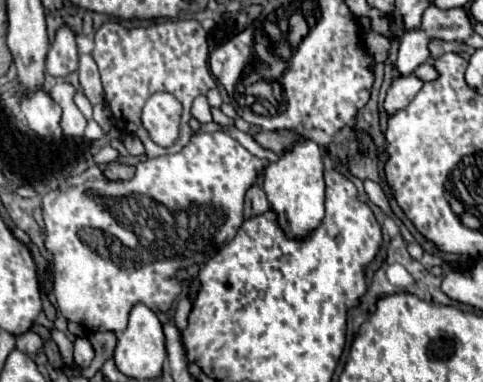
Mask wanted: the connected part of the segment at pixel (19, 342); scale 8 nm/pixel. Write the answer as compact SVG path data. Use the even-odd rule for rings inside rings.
M32 330L16 337L16 347L29 355L36 354L43 343L42 338Z

